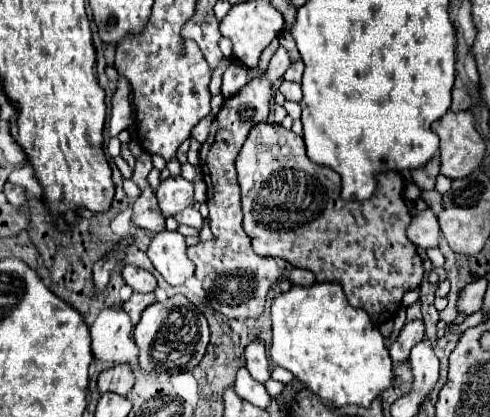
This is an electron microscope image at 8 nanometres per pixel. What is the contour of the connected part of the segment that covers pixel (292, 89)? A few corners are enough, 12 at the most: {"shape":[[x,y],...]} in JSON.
{"shape":[[283,81],[279,91],[287,101],[301,101],[301,85]]}

